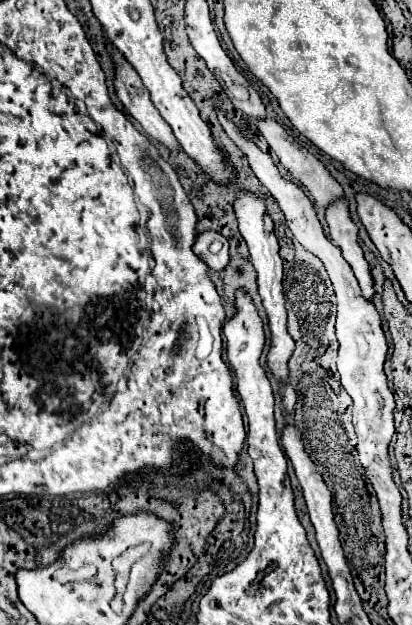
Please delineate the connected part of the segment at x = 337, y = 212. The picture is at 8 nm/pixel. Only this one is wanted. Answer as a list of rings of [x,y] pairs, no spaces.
[[[336,201],[336,205],[326,209],[326,221],[328,221],[328,231],[330,231],[332,241],[340,247],[342,257],[350,263],[350,267],[352,267],[358,283],[360,283],[362,297],[372,301],[374,279],[372,279],[372,273],[370,273],[370,265],[364,259],[364,251],[358,245],[358,227],[350,219],[348,203]]]

